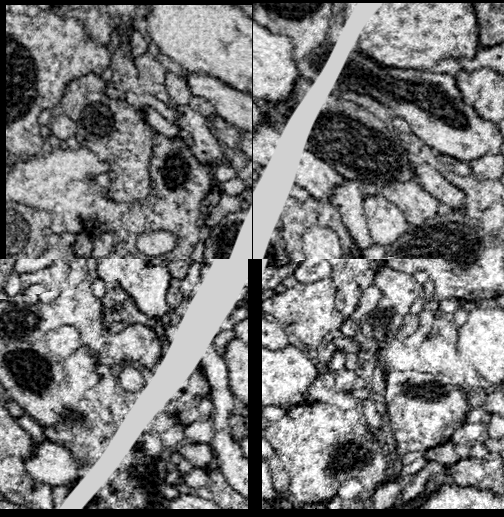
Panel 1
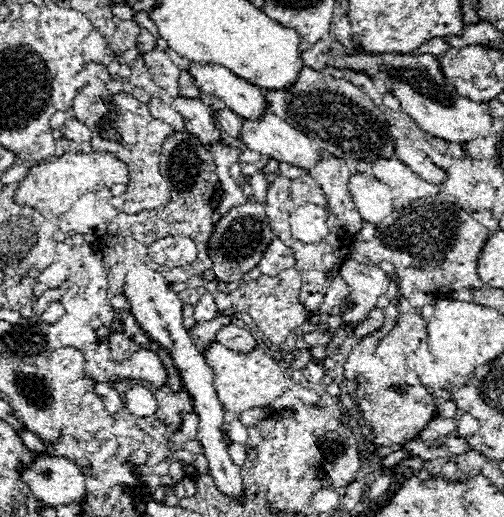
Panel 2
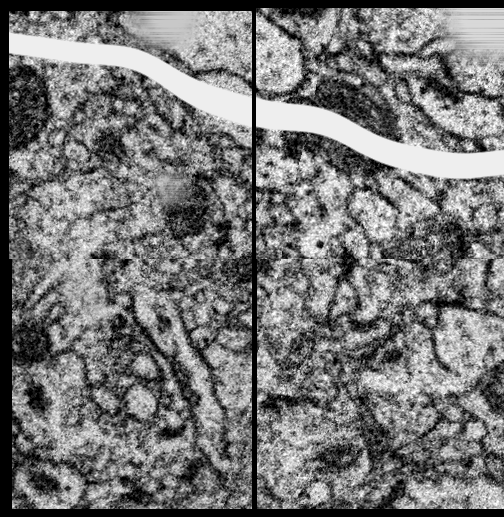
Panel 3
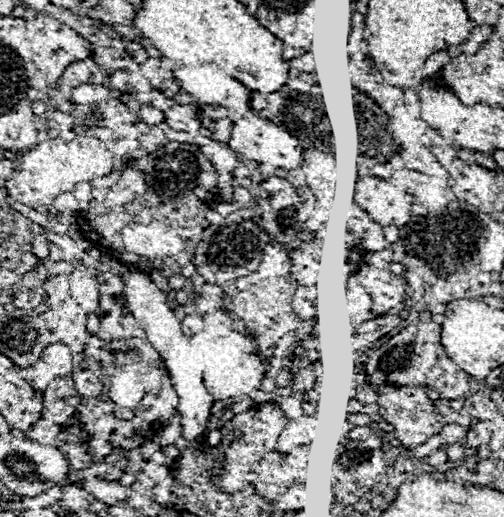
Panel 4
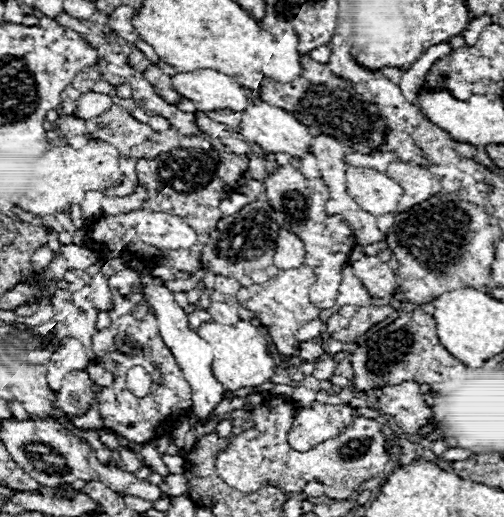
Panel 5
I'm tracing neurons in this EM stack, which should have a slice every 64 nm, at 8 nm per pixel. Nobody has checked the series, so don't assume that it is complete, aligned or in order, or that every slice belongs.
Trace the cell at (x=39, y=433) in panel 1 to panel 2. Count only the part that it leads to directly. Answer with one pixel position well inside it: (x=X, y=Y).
(x=36, y=444)

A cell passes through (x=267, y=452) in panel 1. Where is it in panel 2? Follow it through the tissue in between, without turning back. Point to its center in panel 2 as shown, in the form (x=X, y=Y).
(x=239, y=453)

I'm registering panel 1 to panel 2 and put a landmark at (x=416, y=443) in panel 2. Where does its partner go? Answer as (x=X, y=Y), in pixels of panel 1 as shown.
(x=444, y=445)

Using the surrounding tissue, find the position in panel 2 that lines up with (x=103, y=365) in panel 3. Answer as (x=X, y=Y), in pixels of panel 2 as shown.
(x=101, y=362)

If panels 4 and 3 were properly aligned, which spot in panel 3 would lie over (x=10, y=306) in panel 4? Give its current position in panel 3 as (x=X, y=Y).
(x=23, y=314)

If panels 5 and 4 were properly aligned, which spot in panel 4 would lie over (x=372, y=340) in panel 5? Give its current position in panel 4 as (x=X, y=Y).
(x=380, y=348)

